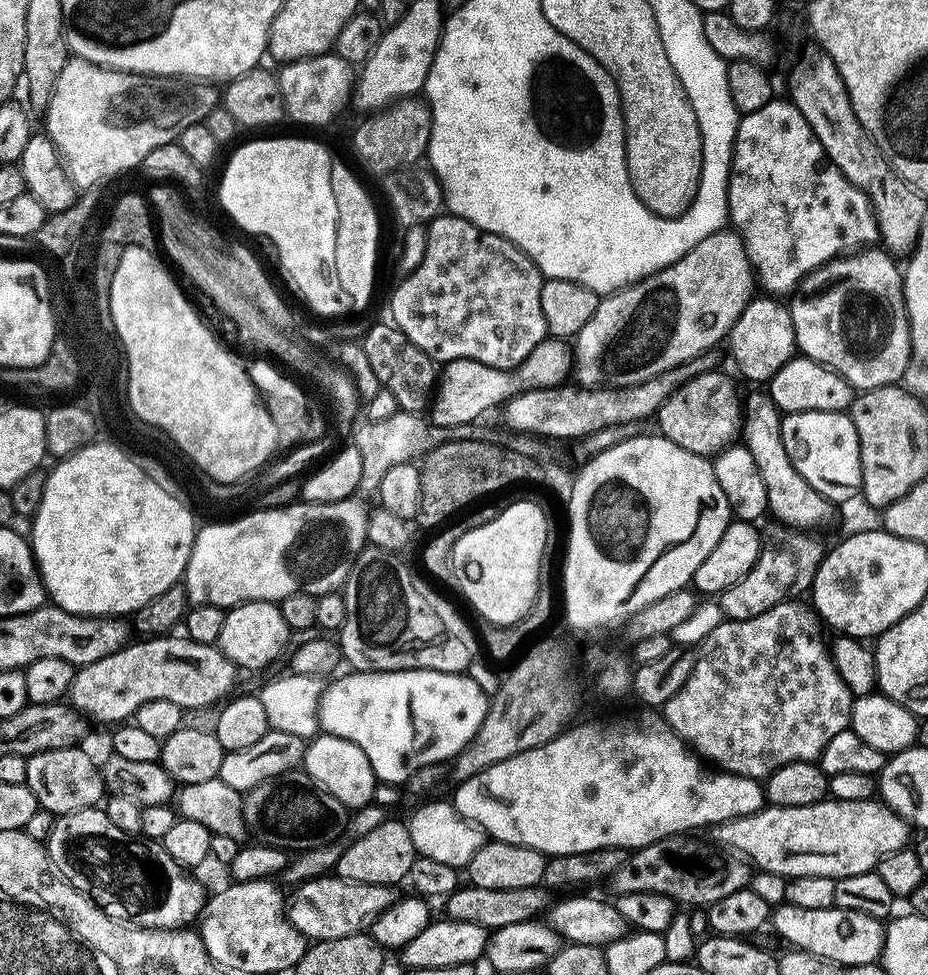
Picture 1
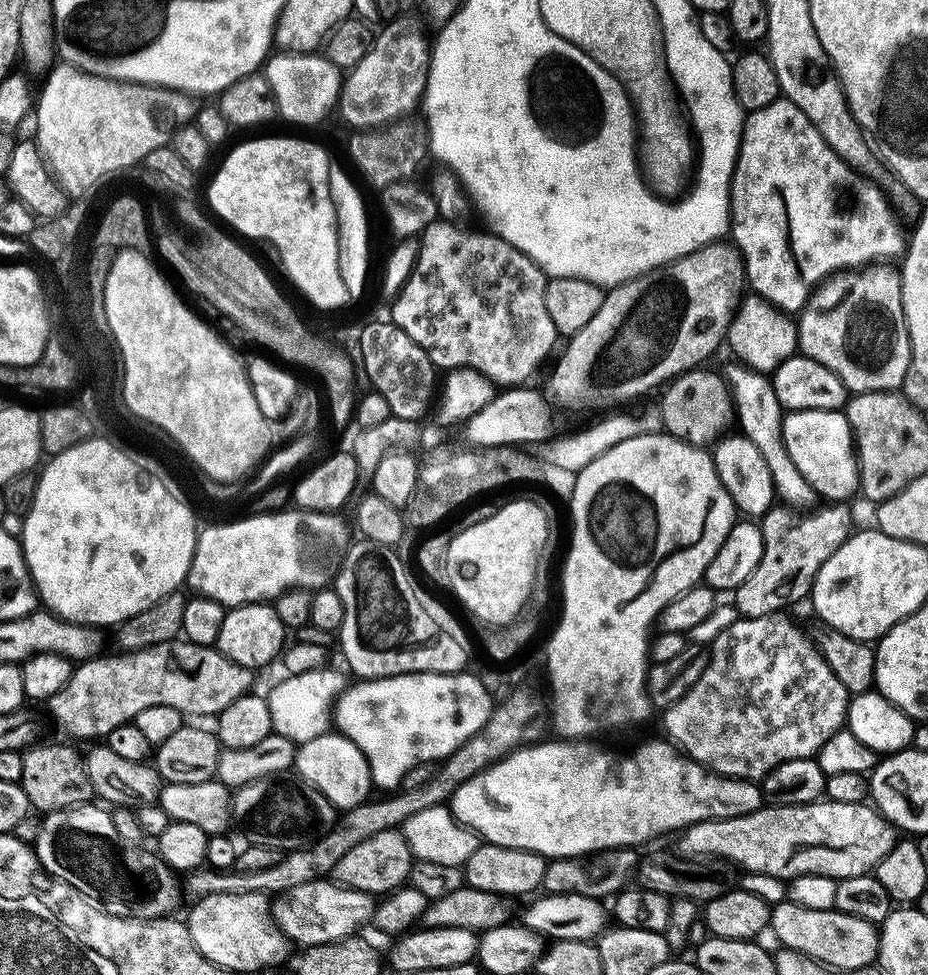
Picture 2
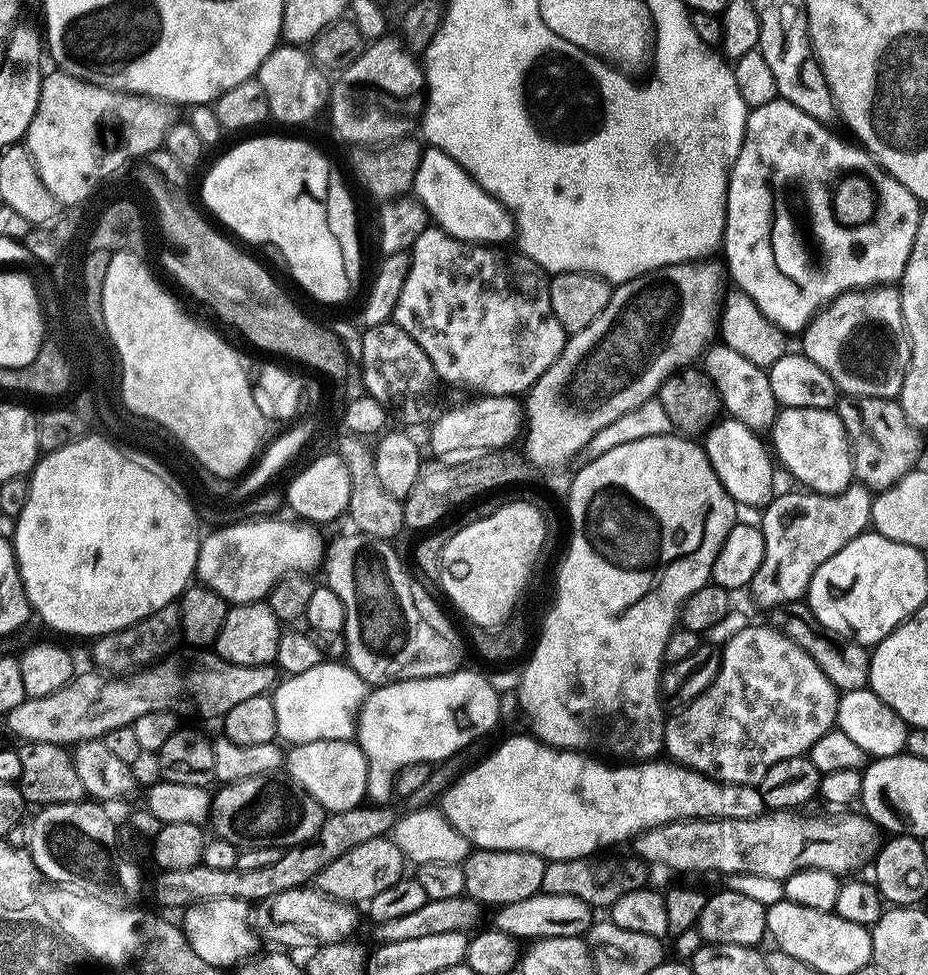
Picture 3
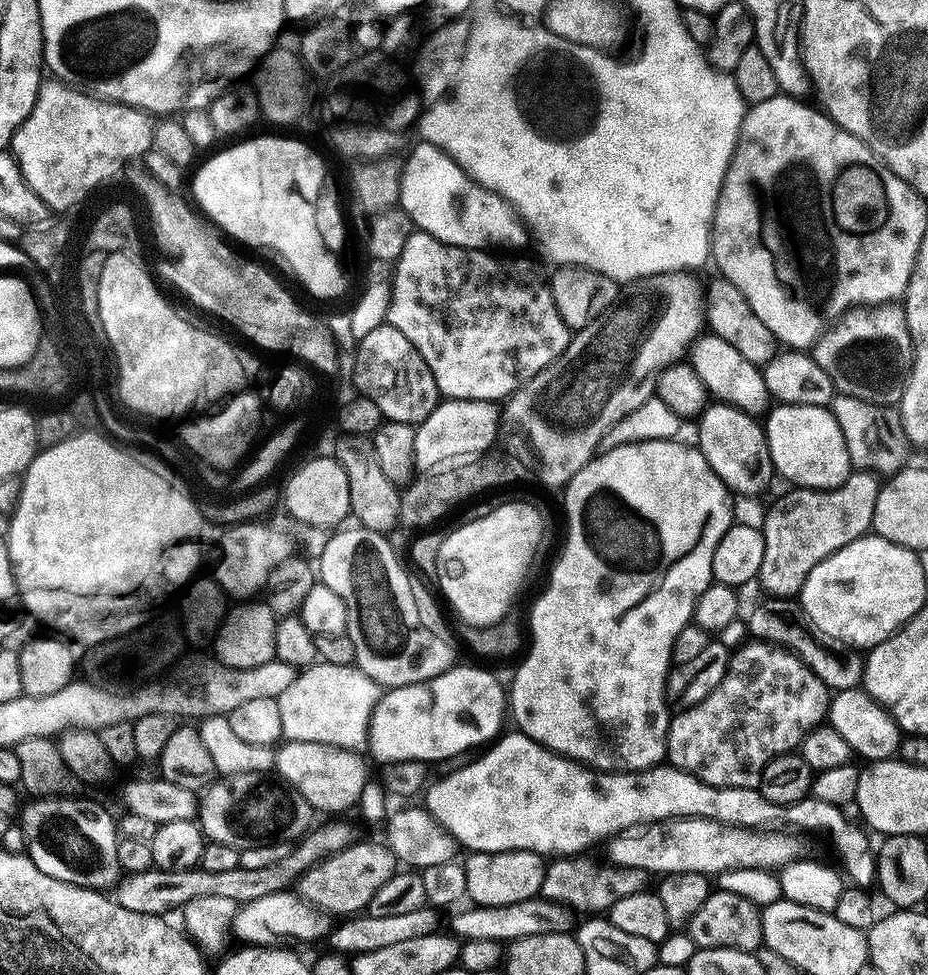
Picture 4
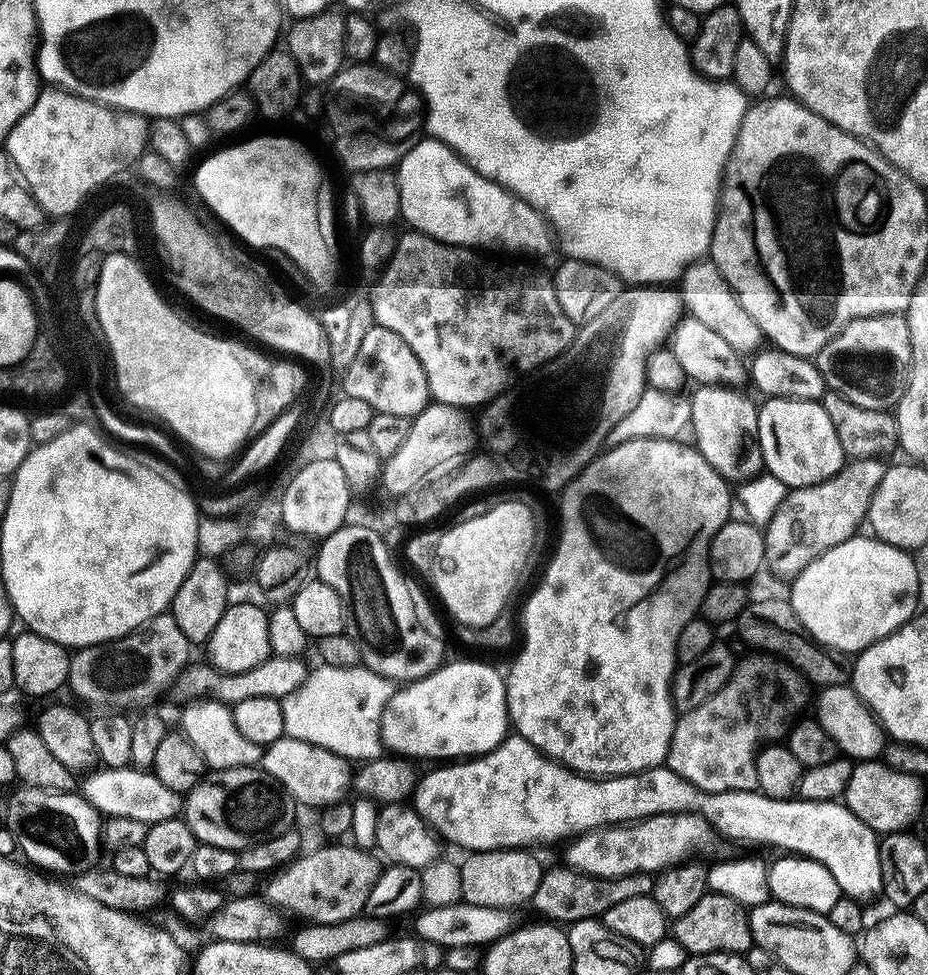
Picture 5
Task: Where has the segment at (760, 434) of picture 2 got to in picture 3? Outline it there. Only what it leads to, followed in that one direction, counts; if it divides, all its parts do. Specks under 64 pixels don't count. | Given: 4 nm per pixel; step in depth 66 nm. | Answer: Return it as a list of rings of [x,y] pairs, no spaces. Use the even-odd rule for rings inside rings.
[[[712,346],[705,351],[702,368],[716,385],[723,411],[731,419],[742,422],[757,434],[763,433],[763,428],[764,431],[771,429],[776,422],[778,405],[774,390],[770,390],[770,378],[765,369],[754,366],[754,362],[742,358],[742,354],[723,346]]]

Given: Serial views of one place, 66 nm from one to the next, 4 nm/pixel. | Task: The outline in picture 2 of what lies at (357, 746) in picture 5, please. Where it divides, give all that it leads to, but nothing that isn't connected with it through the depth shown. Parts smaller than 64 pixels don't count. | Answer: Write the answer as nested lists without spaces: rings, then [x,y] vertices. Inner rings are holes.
[[[331,666],[297,676],[285,675],[283,679],[284,681],[274,685],[272,693],[267,693],[266,696],[273,733],[290,738],[297,746],[325,735],[330,728],[330,711],[334,699],[339,697],[346,681]]]

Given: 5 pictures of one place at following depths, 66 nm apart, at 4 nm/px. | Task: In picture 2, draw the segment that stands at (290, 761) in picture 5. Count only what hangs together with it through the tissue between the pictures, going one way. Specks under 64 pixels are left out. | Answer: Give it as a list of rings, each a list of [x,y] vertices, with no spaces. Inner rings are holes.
[[[325,734],[310,742],[299,745],[295,771],[308,784],[312,784],[324,795],[337,810],[347,810],[363,804],[373,791],[372,772],[368,768],[368,760],[358,750],[353,740],[343,734]]]

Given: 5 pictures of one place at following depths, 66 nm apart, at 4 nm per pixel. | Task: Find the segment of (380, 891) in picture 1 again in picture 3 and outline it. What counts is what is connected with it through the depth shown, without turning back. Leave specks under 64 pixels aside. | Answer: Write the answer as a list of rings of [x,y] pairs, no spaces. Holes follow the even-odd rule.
[[[305,886],[283,890],[259,901],[254,910],[254,924],[261,935],[272,938],[276,943],[273,945],[283,946],[285,949],[311,950],[322,944],[333,944],[339,940],[349,939],[360,920],[356,908],[355,903],[336,899],[315,886]]]

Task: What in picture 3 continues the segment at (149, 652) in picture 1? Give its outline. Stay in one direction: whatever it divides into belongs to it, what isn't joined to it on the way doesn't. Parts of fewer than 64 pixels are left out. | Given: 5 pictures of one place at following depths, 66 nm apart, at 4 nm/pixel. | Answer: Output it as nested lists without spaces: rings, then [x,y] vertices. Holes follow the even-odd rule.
[[[184,650],[181,656],[168,654],[157,659],[153,668],[144,666],[141,672],[133,676],[124,676],[121,680],[100,680],[101,673],[96,670],[73,675],[72,681],[62,690],[50,694],[46,698],[29,698],[22,702],[22,706],[14,706],[14,710],[7,713],[8,728],[23,741],[34,744],[63,744],[75,746],[85,740],[102,738],[110,730],[127,728],[142,714],[151,712],[175,712],[188,716],[216,716],[222,718],[238,702],[246,702],[246,698],[265,695],[273,687],[273,669],[268,666],[242,666],[223,660],[212,650]]]

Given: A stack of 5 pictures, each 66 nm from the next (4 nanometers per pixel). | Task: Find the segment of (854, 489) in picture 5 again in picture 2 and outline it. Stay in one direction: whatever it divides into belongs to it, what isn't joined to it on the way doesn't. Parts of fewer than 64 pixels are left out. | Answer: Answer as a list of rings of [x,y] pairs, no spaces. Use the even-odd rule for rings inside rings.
[[[836,502],[831,506],[824,506],[828,508],[822,509],[821,512],[813,511],[808,514],[813,516],[808,516],[805,520],[795,520],[794,517],[787,516],[792,514],[780,506],[768,509],[768,513],[763,516],[760,524],[764,535],[762,558],[758,566],[754,566],[754,574],[750,574],[750,578],[746,578],[746,582],[742,582],[734,590],[734,596],[736,596],[734,605],[741,617],[762,618],[772,615],[773,612],[788,610],[791,604],[798,603],[803,596],[805,599],[811,593],[812,583],[816,581],[818,570],[826,562],[826,558],[830,558],[830,554],[834,554],[834,550],[838,550],[838,546],[842,546],[853,531],[854,525],[852,525],[852,516],[848,513],[848,506],[847,503]]]

